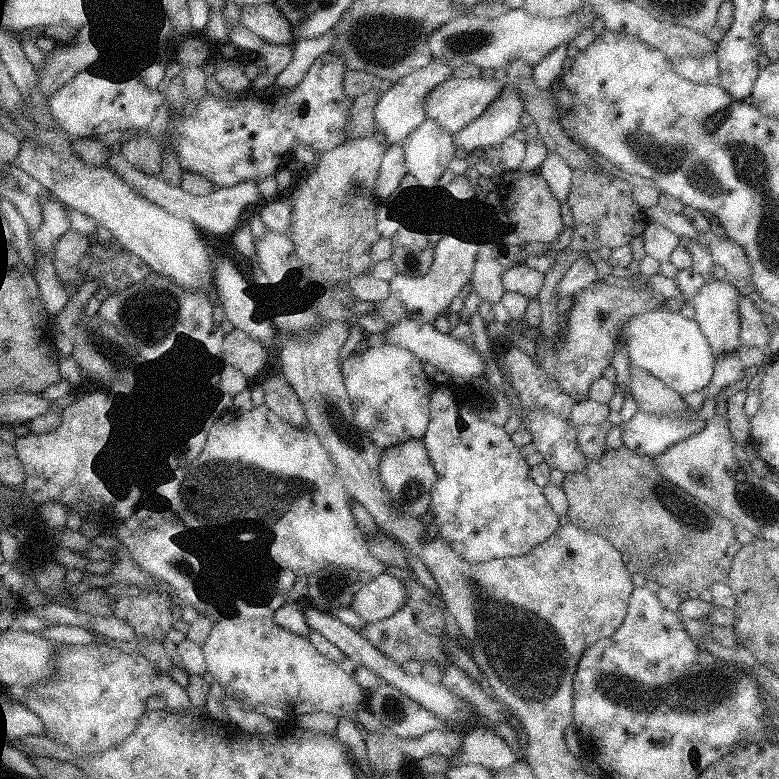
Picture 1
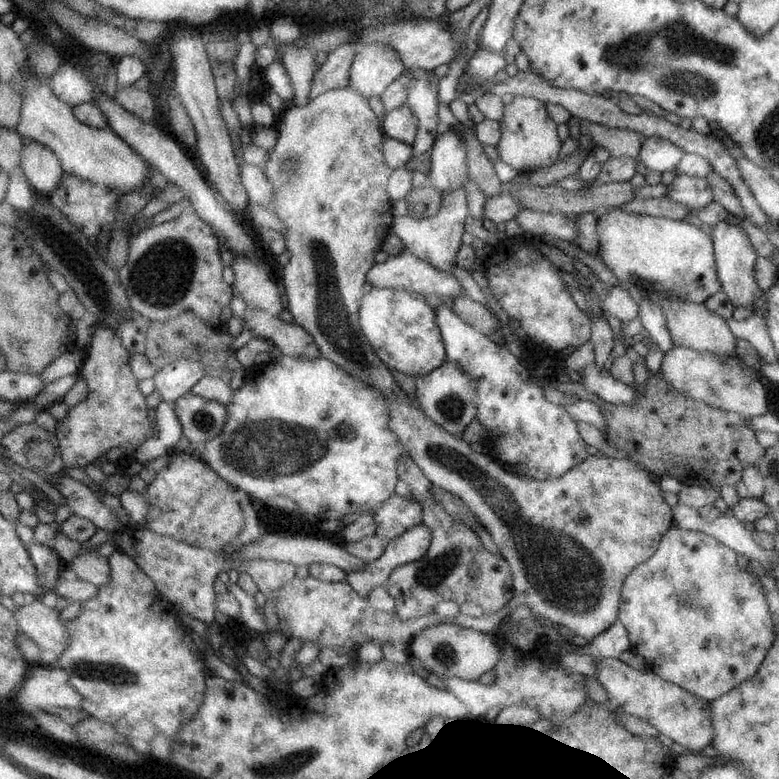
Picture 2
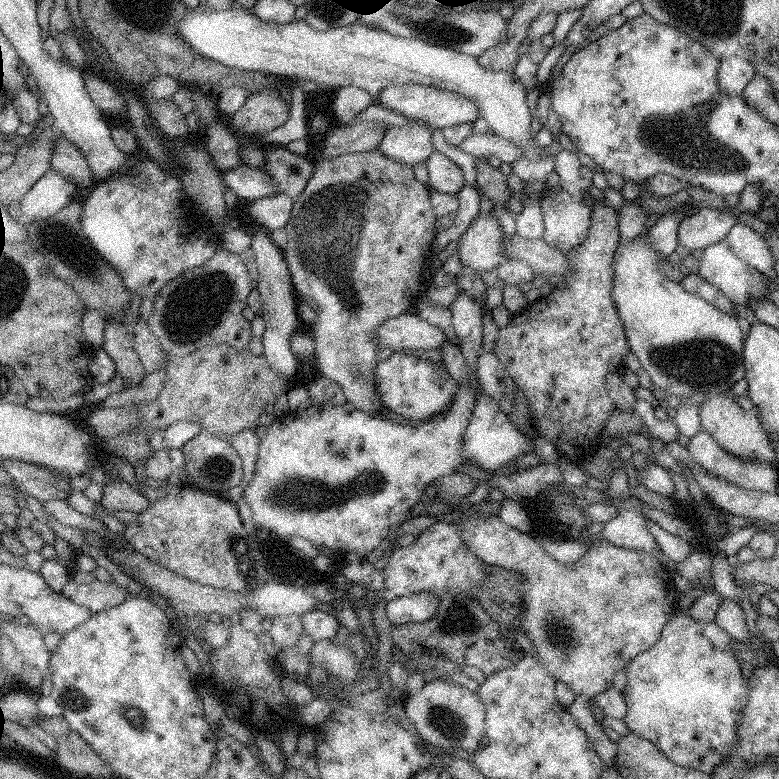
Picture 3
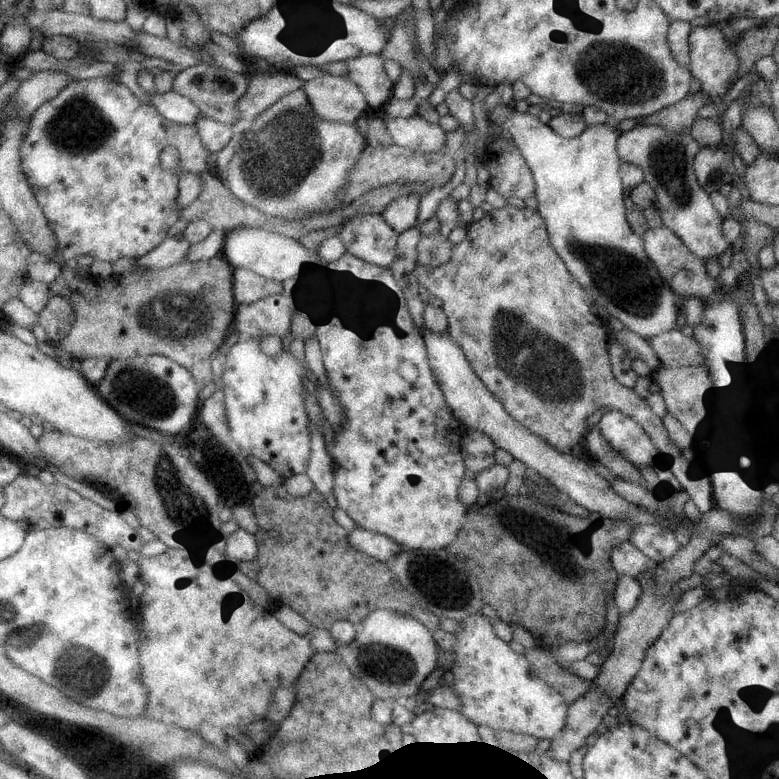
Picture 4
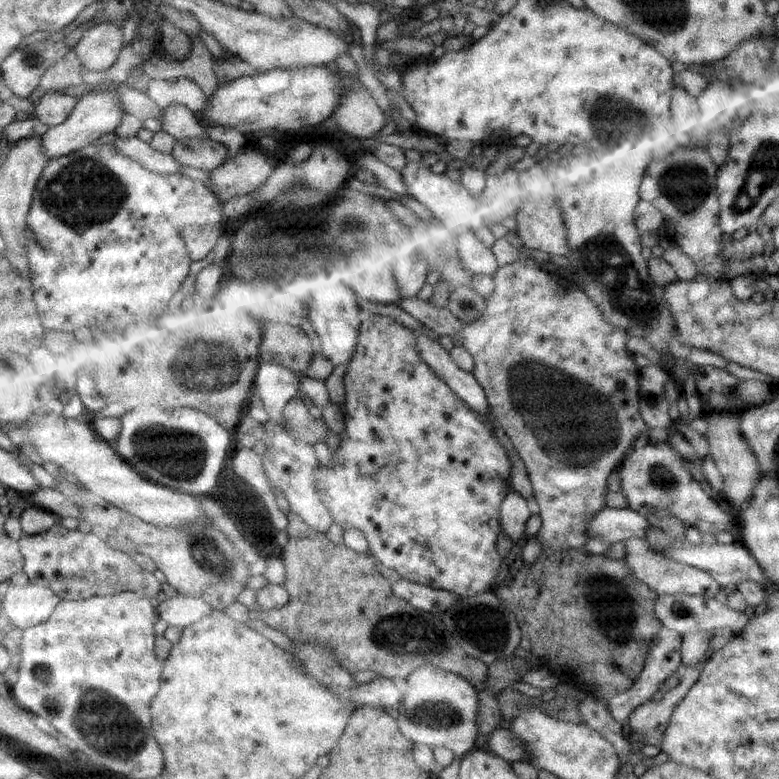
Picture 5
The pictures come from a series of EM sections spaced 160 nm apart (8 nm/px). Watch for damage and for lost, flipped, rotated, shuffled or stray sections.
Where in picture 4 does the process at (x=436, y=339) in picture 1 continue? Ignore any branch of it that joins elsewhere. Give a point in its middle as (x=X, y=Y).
(x=274, y=257)

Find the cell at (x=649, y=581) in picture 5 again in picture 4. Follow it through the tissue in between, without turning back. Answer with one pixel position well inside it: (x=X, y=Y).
(x=658, y=544)

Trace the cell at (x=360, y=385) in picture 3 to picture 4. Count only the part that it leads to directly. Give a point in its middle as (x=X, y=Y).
(x=292, y=164)

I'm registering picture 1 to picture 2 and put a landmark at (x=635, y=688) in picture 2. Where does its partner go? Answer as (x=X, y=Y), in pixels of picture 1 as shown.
(x=580, y=773)

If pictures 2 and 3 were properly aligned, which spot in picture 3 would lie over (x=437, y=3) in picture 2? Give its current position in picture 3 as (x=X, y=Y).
(x=484, y=65)

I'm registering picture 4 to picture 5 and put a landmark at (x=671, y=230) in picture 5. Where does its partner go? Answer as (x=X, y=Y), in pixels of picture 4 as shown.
(x=654, y=191)

